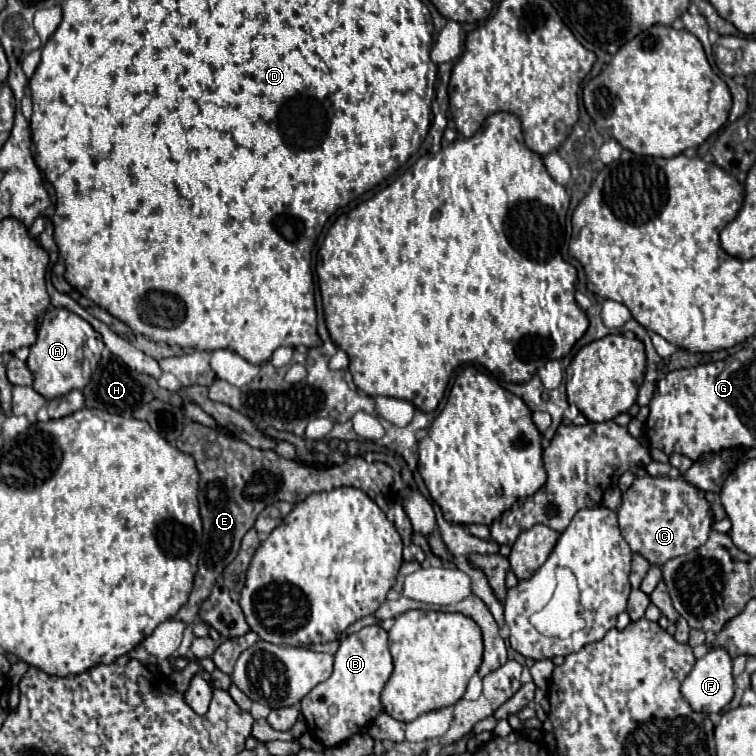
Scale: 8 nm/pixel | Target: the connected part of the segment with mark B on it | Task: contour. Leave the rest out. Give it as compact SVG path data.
M371 625L347 635L335 653L331 677L315 685L301 701L301 713L305 715L309 733L325 747L335 747L365 729L383 711L379 695L391 673L393 663L385 629Z

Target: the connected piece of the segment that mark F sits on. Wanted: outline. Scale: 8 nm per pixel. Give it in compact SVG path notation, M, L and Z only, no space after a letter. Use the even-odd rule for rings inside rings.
M711 649L699 659L681 685L681 695L699 713L719 713L733 699L731 657L725 649Z

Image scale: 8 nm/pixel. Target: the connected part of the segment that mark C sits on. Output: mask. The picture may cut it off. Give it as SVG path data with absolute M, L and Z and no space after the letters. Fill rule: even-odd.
M639 477L631 489L623 493L623 503L617 511L623 539L633 553L643 555L651 565L663 565L665 561L687 555L707 541L713 525L713 515L707 499L699 489L685 479L669 477Z

